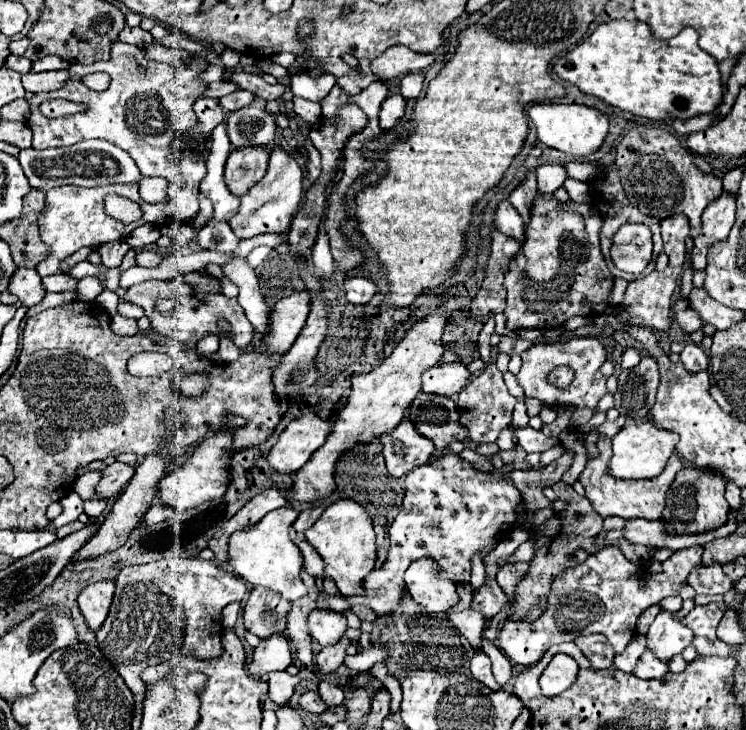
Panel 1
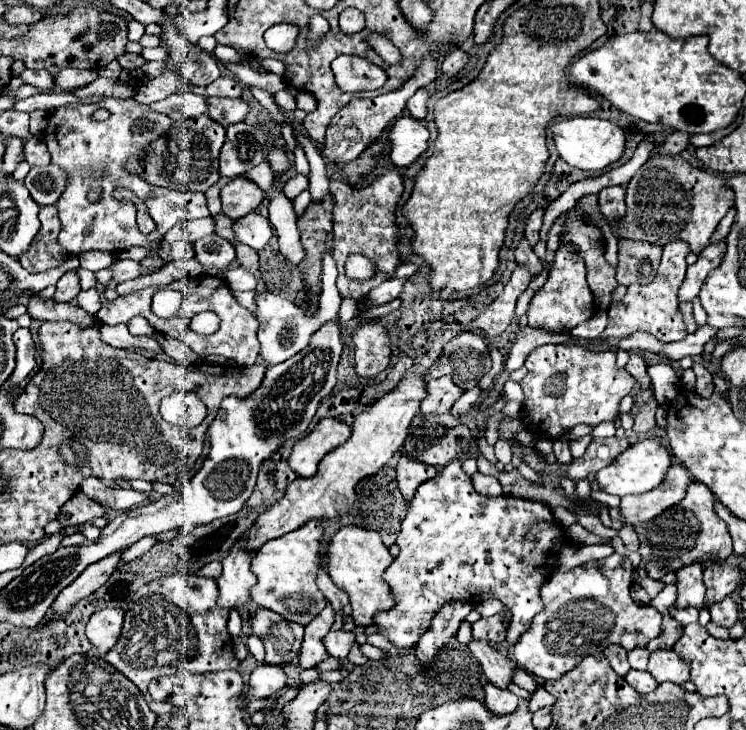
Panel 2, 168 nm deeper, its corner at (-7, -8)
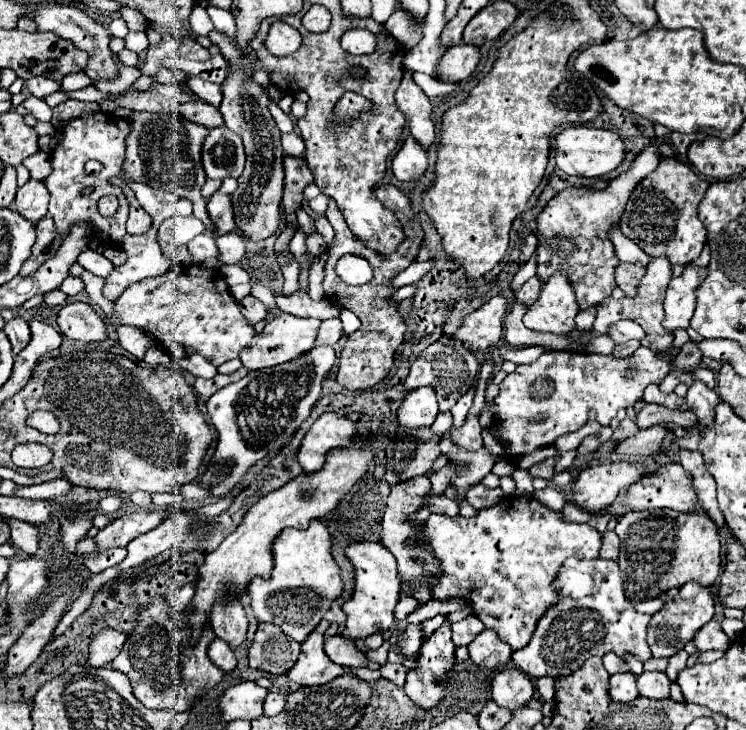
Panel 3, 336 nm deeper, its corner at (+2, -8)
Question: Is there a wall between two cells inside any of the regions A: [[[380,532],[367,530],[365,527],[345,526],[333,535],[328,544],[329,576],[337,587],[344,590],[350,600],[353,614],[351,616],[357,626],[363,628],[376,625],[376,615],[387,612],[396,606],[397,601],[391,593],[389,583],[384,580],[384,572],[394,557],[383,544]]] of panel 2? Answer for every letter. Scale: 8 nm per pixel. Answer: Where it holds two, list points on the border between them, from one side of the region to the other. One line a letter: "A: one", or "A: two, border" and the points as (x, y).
A: one

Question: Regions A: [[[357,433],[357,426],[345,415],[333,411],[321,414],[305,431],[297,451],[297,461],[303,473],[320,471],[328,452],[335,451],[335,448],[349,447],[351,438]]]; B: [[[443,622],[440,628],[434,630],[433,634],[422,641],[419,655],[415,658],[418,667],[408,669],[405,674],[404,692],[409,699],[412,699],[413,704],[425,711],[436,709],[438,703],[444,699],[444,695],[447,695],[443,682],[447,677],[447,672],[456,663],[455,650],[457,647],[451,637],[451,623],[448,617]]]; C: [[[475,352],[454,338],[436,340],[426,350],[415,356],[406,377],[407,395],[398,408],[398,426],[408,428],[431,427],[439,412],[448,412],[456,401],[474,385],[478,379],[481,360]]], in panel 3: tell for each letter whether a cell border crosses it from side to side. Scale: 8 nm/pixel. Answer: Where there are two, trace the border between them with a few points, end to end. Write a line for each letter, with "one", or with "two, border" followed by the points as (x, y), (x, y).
A: one
B: one
C: two, border (407, 391), (415, 387), (429, 386), (435, 392), (439, 411)

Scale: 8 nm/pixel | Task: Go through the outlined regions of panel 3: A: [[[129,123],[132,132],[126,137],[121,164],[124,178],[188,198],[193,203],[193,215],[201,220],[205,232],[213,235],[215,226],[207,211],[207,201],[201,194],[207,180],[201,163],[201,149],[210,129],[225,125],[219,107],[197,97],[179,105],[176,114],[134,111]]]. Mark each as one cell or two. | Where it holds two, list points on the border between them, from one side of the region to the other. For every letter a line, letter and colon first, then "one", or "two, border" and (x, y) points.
A: two, border (176, 114), (181, 114), (185, 118), (195, 123), (200, 123), (209, 129)

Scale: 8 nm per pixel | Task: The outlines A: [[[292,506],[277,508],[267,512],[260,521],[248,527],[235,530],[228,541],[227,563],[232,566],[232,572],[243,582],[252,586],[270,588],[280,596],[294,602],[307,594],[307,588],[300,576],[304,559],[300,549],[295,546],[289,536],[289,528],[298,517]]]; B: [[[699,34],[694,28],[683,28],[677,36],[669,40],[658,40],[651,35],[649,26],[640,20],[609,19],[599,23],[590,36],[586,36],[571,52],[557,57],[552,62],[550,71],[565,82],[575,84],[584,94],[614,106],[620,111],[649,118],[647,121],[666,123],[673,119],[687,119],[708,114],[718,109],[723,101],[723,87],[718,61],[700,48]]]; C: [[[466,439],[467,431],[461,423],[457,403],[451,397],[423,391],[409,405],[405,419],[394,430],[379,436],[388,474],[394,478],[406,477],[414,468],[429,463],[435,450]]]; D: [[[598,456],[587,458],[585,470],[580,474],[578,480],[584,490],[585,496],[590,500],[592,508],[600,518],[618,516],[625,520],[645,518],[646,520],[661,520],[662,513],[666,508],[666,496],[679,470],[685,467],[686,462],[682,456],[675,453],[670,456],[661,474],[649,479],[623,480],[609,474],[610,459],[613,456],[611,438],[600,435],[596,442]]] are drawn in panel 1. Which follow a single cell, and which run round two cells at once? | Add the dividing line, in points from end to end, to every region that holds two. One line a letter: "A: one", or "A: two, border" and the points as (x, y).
A: one
B: one
C: two, border (407, 414), (417, 430), (437, 448)
D: one

